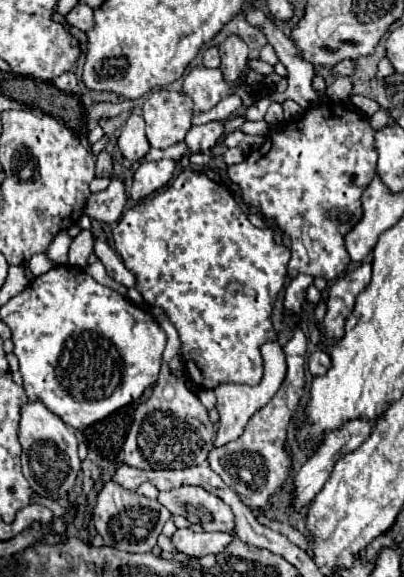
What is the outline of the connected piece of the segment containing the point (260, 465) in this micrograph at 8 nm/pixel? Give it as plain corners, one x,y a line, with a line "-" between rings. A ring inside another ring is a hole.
296,329
294,337
284,347
286,361
288,361
288,375
274,395
274,399
264,405
246,425
244,433
222,447
214,447
208,453
208,465
212,471
216,471
222,481
228,487
234,487
234,491
240,495
242,503
250,509
262,509
268,501
268,497
280,489
282,481
286,481
288,469
290,469
290,457
284,451
284,439
286,439
286,427
288,421
298,407
298,401
304,393
304,353
306,353
306,337
302,329

